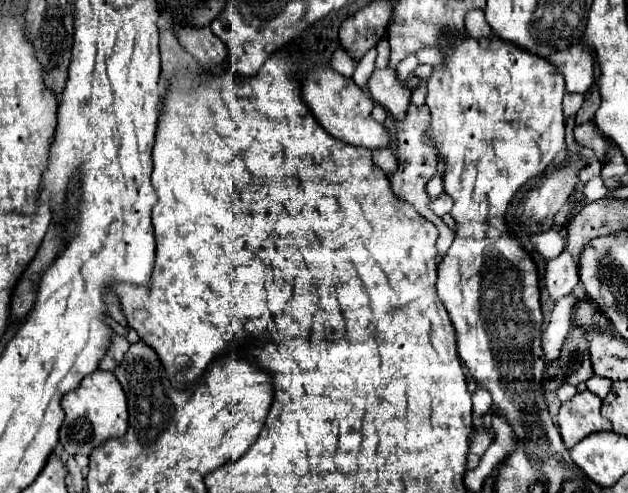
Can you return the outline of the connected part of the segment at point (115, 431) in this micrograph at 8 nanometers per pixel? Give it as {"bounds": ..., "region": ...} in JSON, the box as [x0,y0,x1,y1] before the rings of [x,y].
{"bounds":[59,369,127,455],"region":[[[95,369],[93,375],[85,377],[77,389],[63,397],[61,405],[65,421],[59,429],[59,443],[69,455],[91,455],[103,441],[121,437],[127,431],[127,399],[119,381],[109,371]]]}

